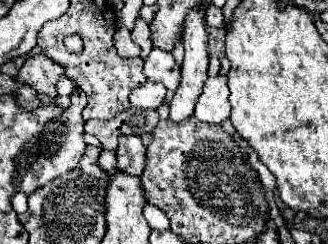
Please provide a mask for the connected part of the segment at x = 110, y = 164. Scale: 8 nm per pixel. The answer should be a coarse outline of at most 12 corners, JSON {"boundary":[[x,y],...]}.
{"boundary":[[103,150],[99,166],[108,173],[117,171],[116,151]]}

